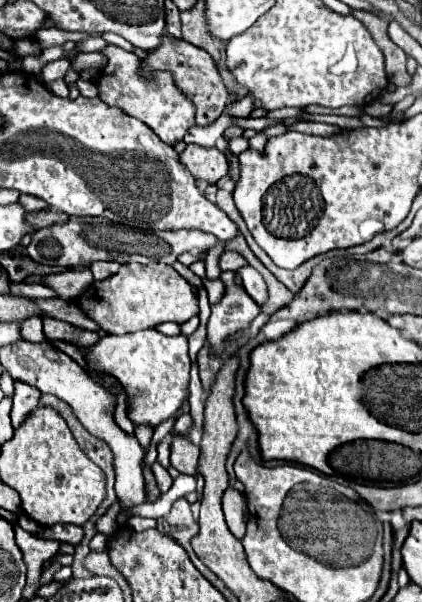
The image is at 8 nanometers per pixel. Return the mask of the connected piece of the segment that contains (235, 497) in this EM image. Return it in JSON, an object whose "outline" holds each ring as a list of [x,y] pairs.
{"outline":[[[229,487],[222,498],[222,510],[228,528],[240,541],[246,532],[247,500],[244,493]]]}

